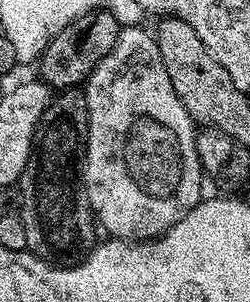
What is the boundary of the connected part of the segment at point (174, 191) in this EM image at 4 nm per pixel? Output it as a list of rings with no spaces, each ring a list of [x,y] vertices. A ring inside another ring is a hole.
[[[139,25],[120,28],[113,49],[87,78],[85,92],[87,136],[81,176],[96,222],[102,228],[104,225],[112,238],[125,241],[149,241],[167,233],[173,223],[181,223],[204,200],[205,174],[195,146],[196,122],[177,99],[177,91],[173,91],[154,36]]]

